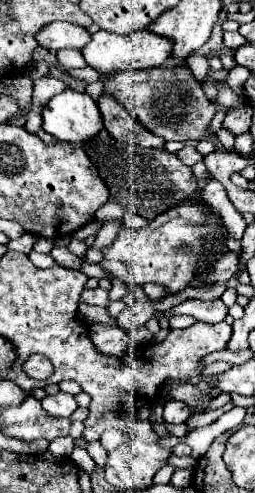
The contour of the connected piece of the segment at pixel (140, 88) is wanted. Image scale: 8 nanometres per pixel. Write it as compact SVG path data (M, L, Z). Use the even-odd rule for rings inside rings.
M171 65L143 71L117 71L105 77L103 93L113 95L137 123L141 123L153 135L165 141L189 141L189 139L215 139L207 135L207 123L215 115L215 105L207 99L201 83L193 77L187 65Z

